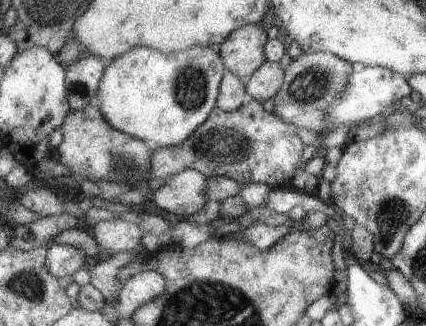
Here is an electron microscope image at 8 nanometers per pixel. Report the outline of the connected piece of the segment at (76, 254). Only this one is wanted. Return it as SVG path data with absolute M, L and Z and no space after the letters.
M50 244L46 259L46 268L56 277L72 276L84 268L85 255L81 249L71 245Z

